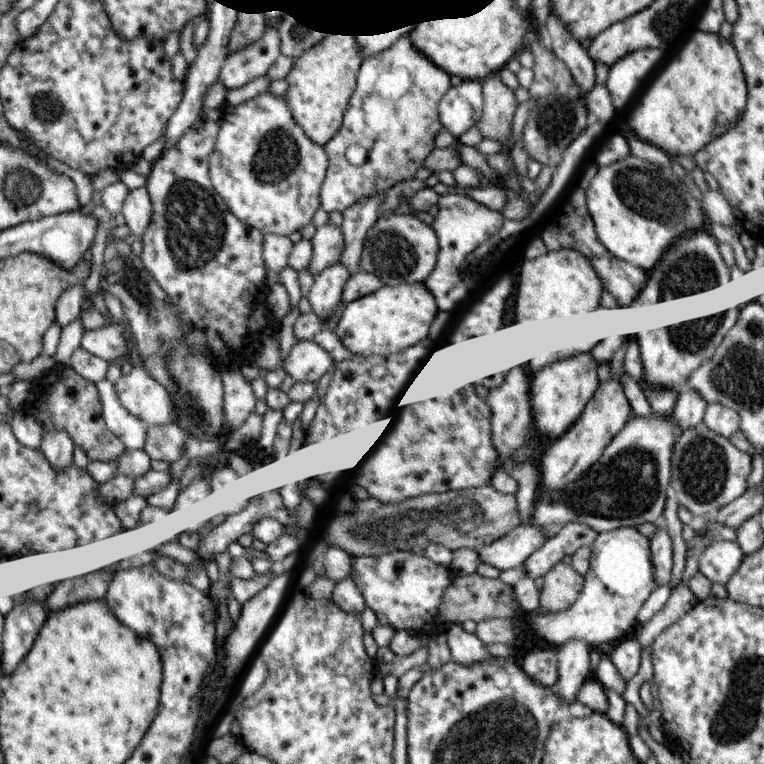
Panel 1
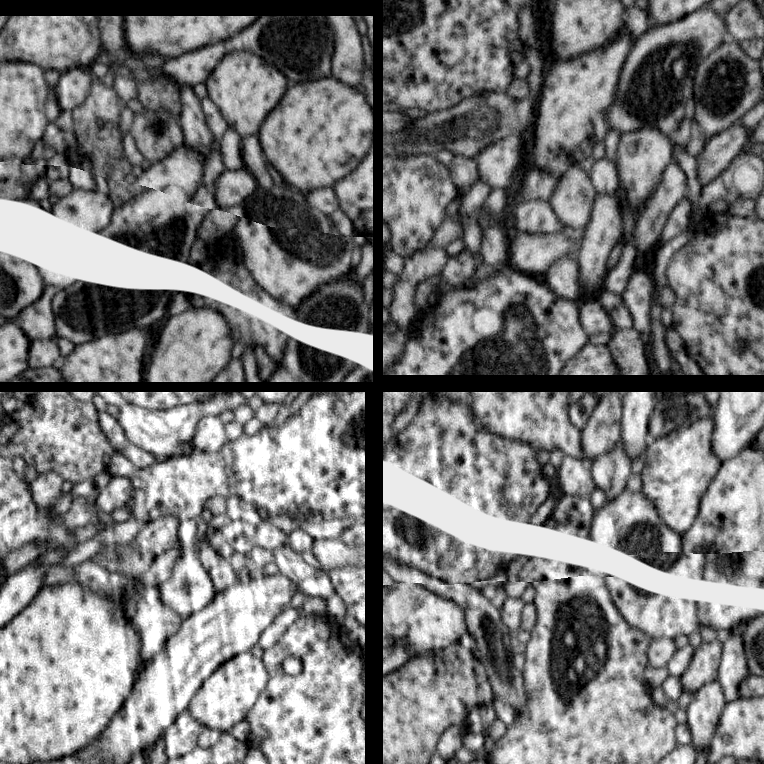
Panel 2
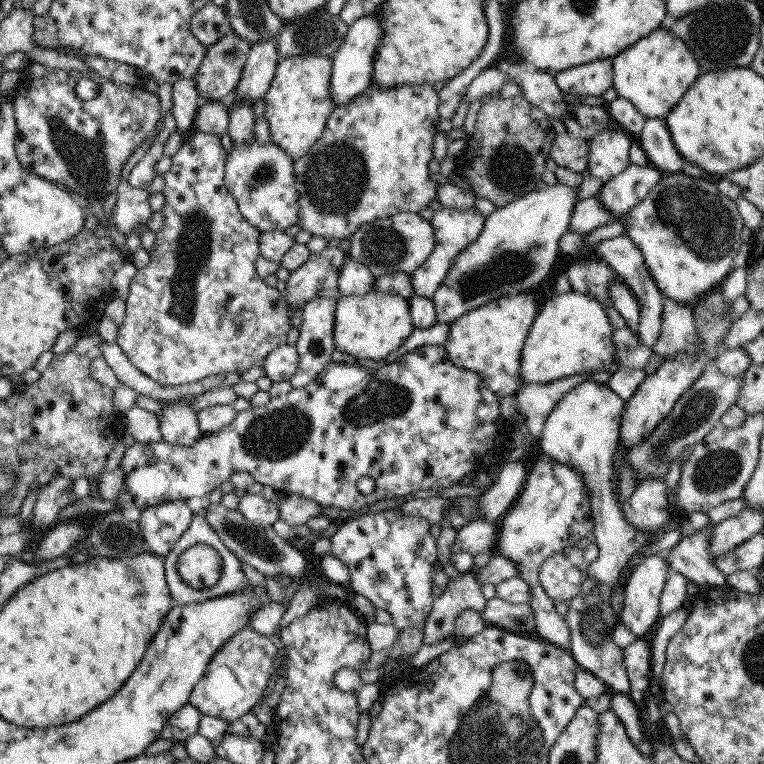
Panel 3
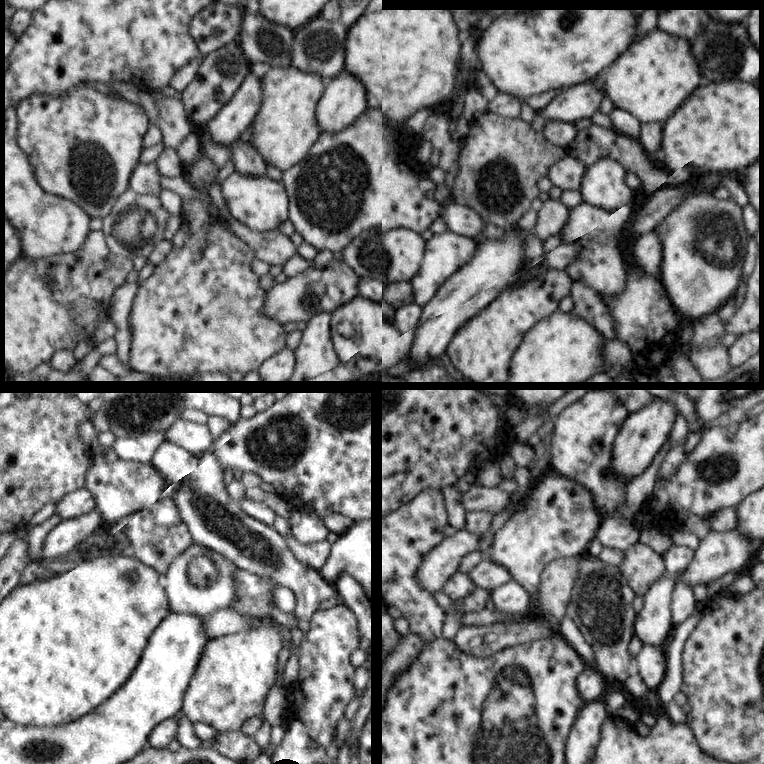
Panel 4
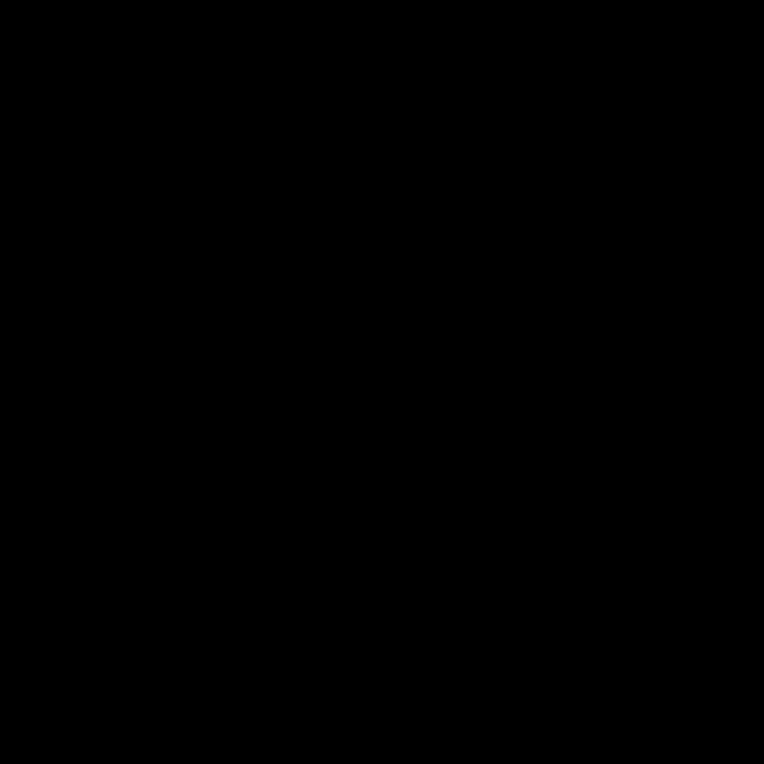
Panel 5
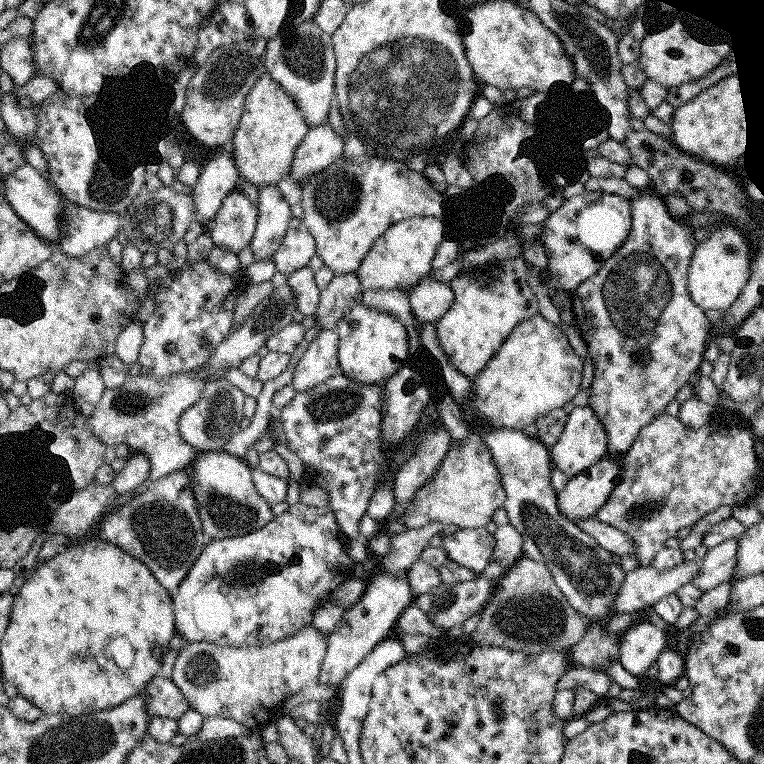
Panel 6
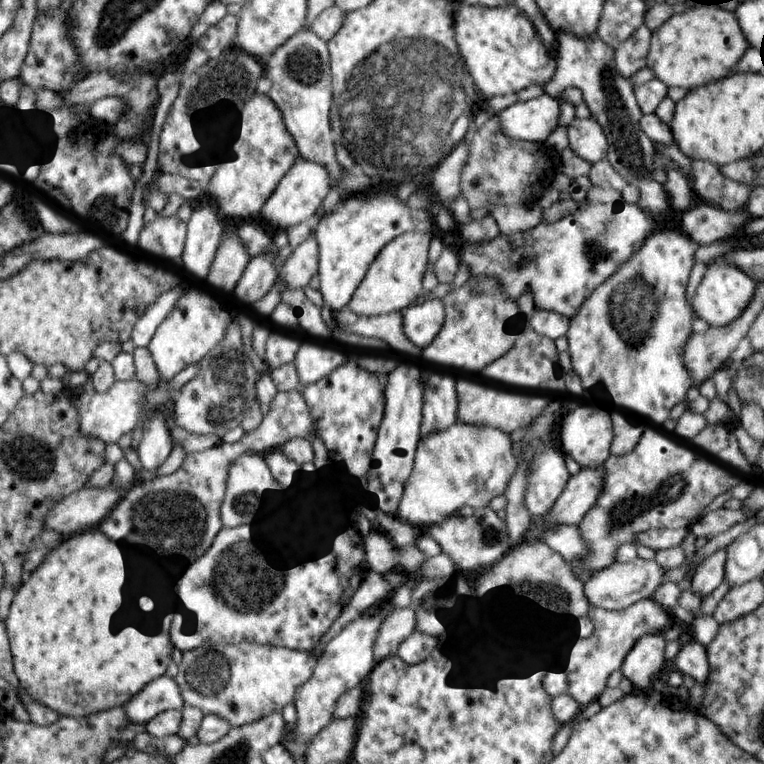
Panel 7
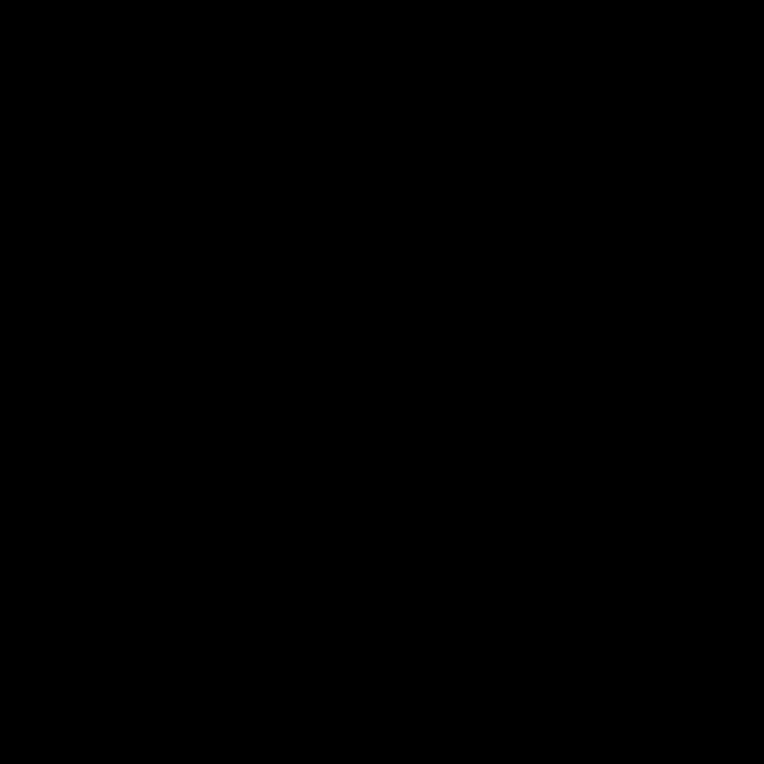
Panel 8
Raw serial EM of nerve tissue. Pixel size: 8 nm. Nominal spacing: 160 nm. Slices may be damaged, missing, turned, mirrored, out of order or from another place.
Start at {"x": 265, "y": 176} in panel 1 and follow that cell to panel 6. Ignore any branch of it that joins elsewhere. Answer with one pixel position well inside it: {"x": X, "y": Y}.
{"x": 232, "y": 231}

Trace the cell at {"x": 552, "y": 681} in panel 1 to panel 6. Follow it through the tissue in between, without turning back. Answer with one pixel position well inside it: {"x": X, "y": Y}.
{"x": 472, "y": 549}

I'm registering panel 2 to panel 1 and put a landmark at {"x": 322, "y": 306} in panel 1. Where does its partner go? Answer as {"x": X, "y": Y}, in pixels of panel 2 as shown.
{"x": 698, "y": 710}

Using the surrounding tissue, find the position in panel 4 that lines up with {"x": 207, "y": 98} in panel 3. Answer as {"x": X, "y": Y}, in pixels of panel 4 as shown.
{"x": 204, "y": 102}

